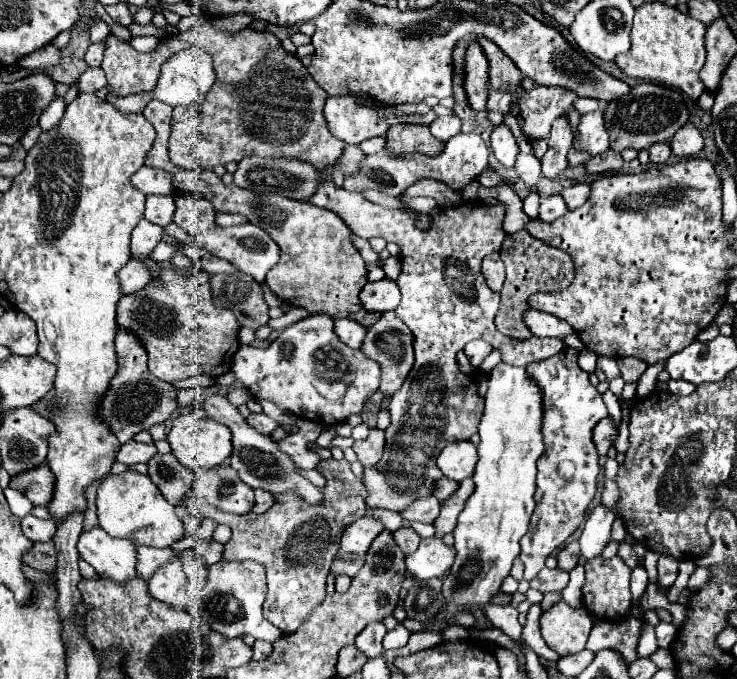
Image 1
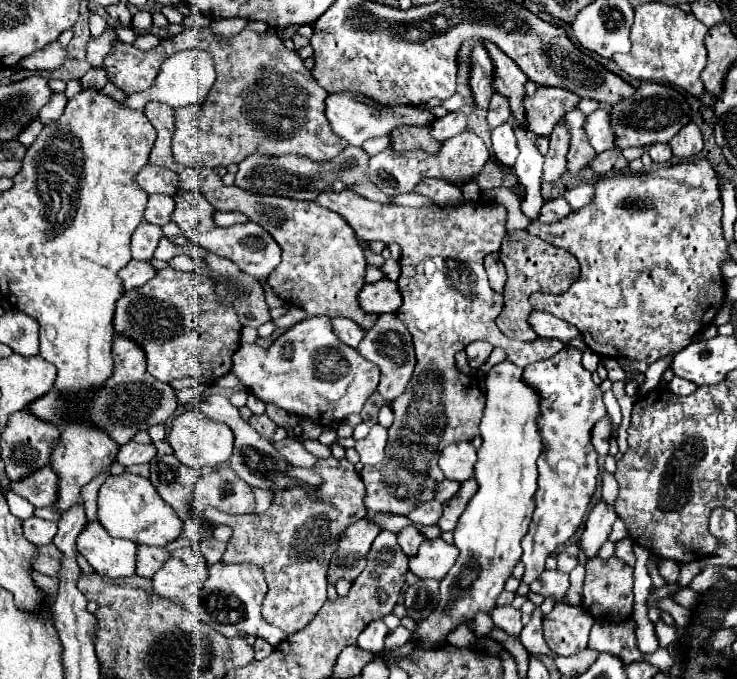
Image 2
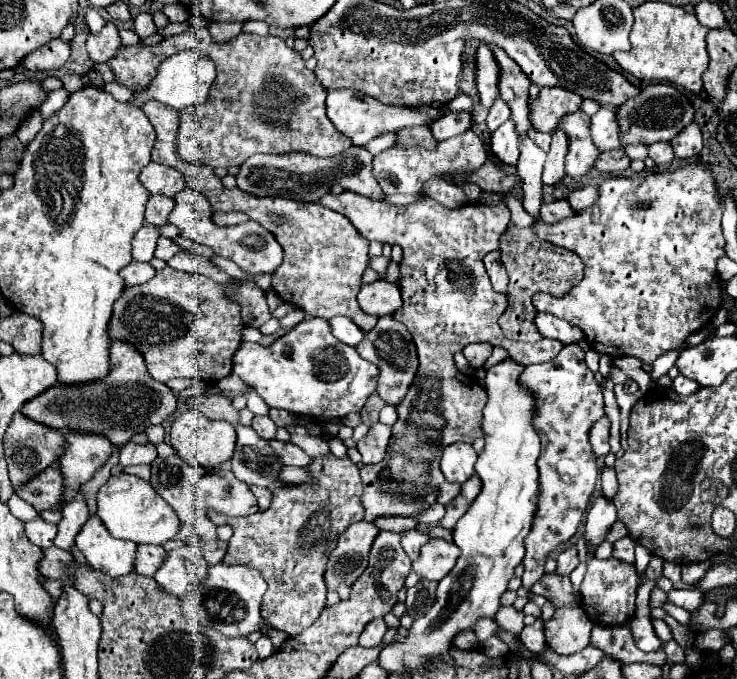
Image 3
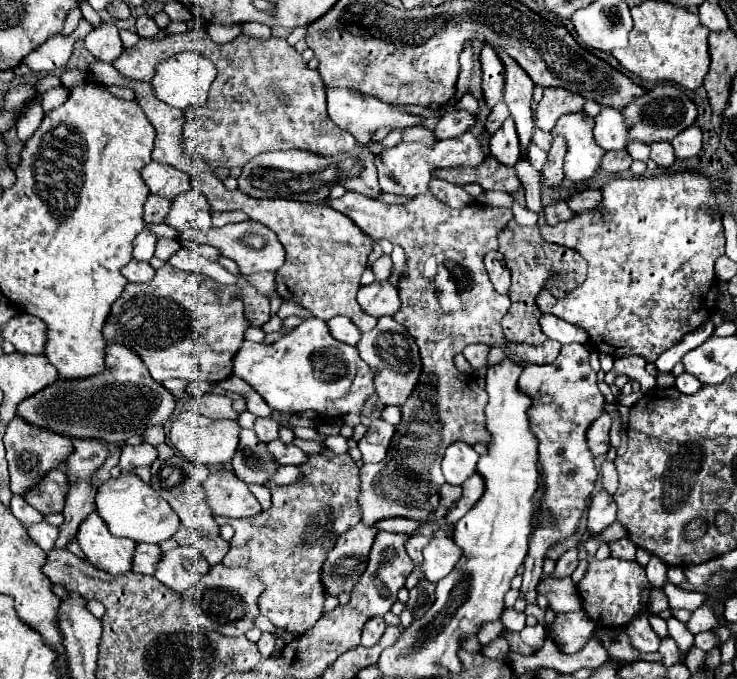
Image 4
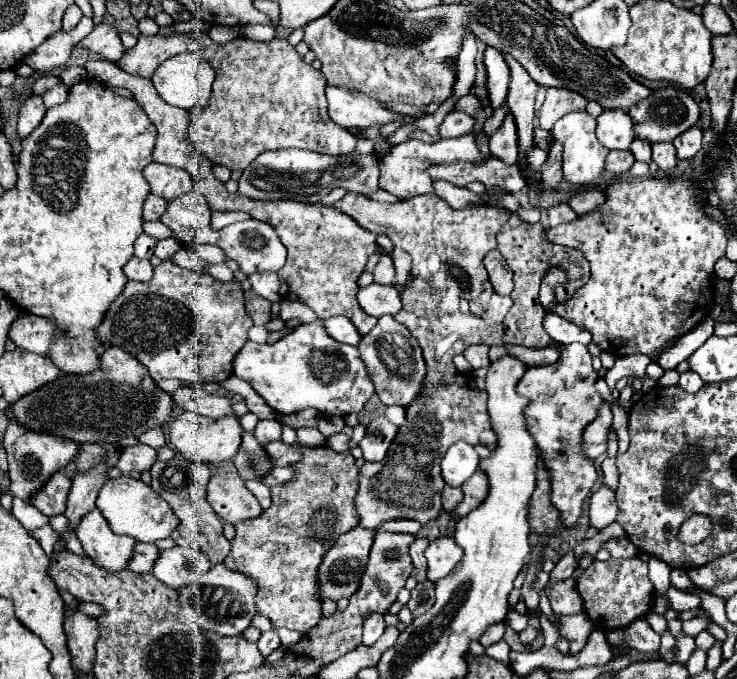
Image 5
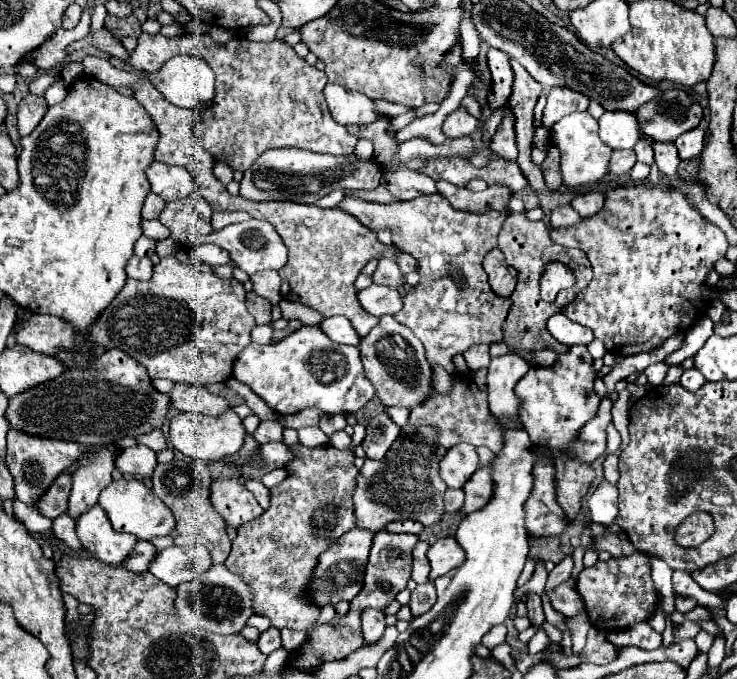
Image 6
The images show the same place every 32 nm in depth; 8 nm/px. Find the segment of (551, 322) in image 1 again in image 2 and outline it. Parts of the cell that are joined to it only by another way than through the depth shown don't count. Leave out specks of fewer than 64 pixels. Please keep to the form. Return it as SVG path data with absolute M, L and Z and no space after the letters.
M532 310L528 316L528 324L540 338L558 338L564 344L570 338L580 338L580 332L576 332L576 328L572 328L572 324L568 324L552 314L546 314L546 312Z

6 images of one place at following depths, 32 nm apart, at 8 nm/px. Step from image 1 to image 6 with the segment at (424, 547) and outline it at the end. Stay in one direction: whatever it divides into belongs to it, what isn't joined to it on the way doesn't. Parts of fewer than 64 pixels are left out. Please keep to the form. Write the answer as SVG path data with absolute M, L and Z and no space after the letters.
M438 538L428 548L426 558L430 562L430 580L436 580L464 562L464 550L454 538Z

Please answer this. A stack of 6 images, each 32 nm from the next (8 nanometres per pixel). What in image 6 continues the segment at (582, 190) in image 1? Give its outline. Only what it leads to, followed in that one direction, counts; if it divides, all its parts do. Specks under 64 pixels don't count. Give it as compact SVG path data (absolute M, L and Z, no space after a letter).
M586 192L586 194L578 194L572 202L570 202L570 206L582 216L582 218L588 218L588 216L592 216L592 214L596 214L596 212L600 212L600 208L604 206L604 194L600 194L600 192Z

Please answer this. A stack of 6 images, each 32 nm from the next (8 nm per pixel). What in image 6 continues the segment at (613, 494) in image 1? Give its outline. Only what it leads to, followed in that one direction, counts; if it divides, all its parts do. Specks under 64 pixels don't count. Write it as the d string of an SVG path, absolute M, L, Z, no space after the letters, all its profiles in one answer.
M620 450L616 454L606 456L606 460L602 464L604 466L604 480L610 482L612 486L616 486L616 482L618 482L618 456L620 456Z

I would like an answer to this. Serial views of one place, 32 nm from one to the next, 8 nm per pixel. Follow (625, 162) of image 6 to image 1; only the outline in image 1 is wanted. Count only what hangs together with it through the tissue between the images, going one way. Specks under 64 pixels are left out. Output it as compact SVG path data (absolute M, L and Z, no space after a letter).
M602 152L600 156L592 156L590 160L584 162L584 168L590 174L614 174L618 170L622 170L622 156L618 152Z

